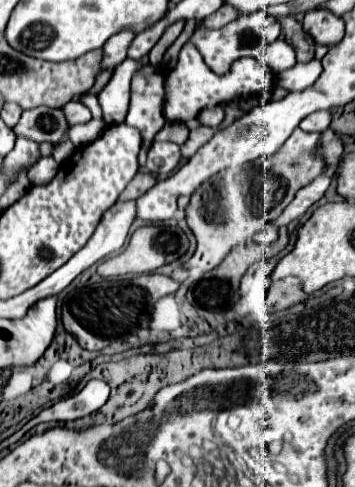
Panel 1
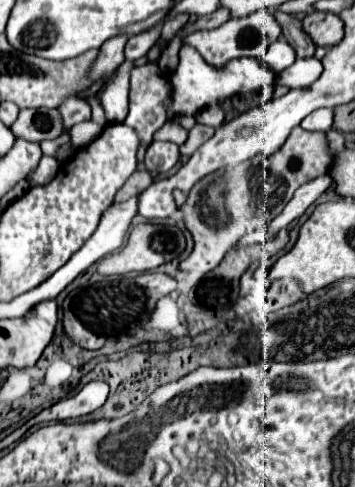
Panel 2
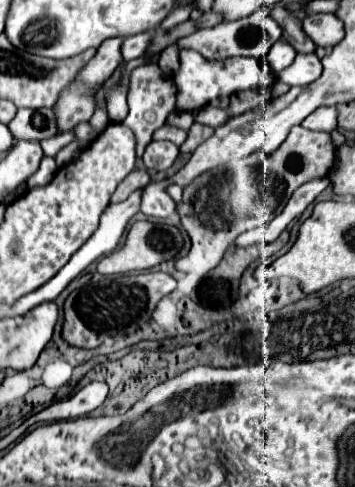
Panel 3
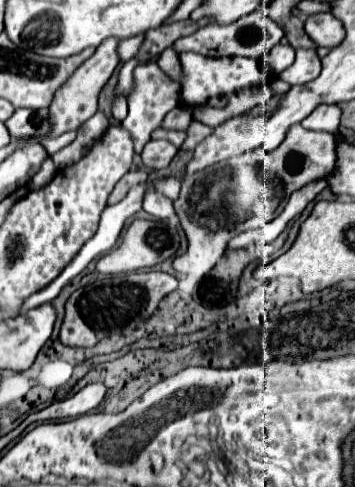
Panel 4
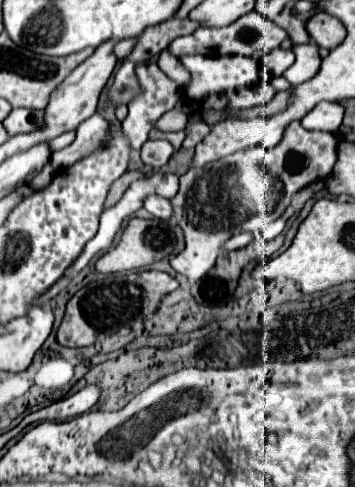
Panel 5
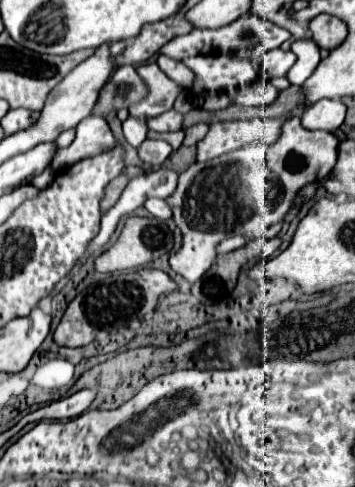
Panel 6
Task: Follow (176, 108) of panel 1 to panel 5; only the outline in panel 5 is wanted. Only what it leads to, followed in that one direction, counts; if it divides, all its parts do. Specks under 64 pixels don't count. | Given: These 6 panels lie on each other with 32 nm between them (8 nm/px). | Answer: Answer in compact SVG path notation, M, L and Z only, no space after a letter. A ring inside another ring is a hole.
M184 56L180 62L190 70L192 80L184 86L184 94L190 100L202 100L212 92L226 92L240 86L252 86L260 82L260 68L256 60L246 56Z

